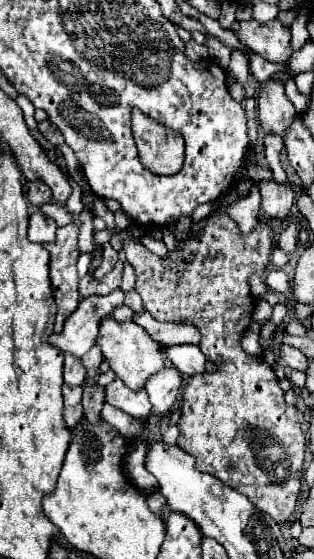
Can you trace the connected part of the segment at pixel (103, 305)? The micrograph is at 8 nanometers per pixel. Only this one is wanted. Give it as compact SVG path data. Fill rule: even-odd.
M123 291L111 292L107 297L87 297L81 299L77 311L67 317L65 327L59 337L49 337L49 343L61 351L75 357L83 357L95 343L99 333L99 323L105 315L113 313L117 305L123 305Z

